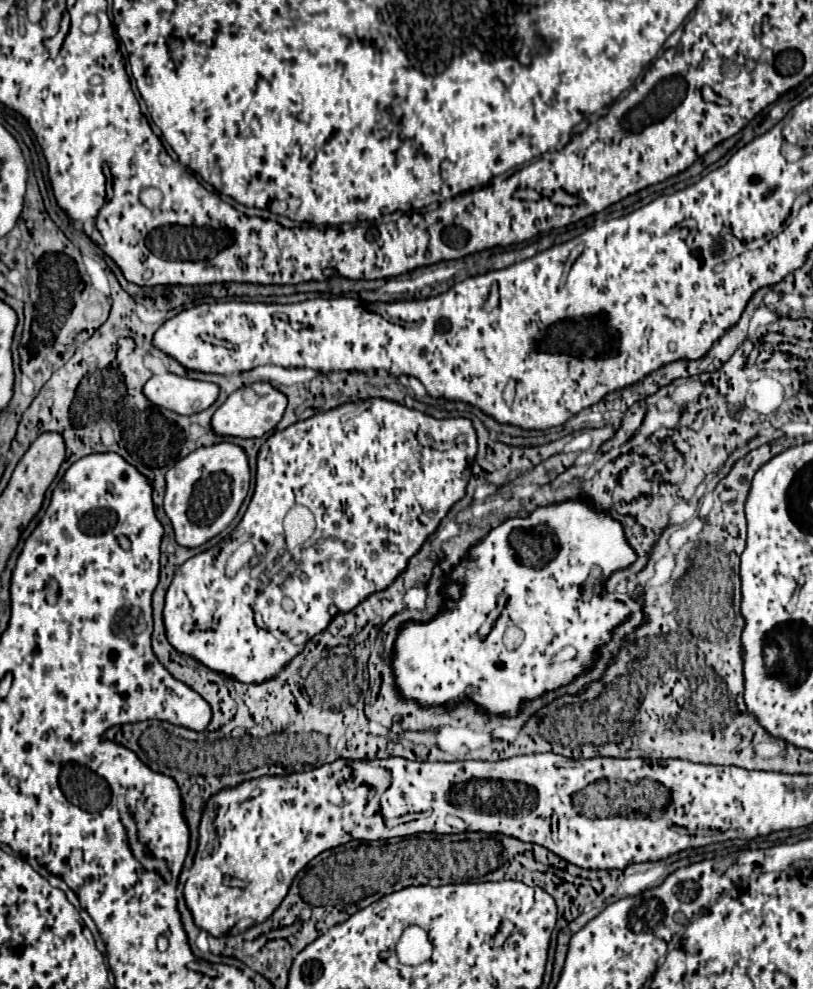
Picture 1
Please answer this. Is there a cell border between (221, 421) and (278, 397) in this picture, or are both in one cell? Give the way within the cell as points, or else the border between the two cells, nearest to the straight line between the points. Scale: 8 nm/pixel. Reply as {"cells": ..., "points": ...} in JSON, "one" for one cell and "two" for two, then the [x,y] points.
{"cells":"one","points":[[222,419],[259,409]]}

